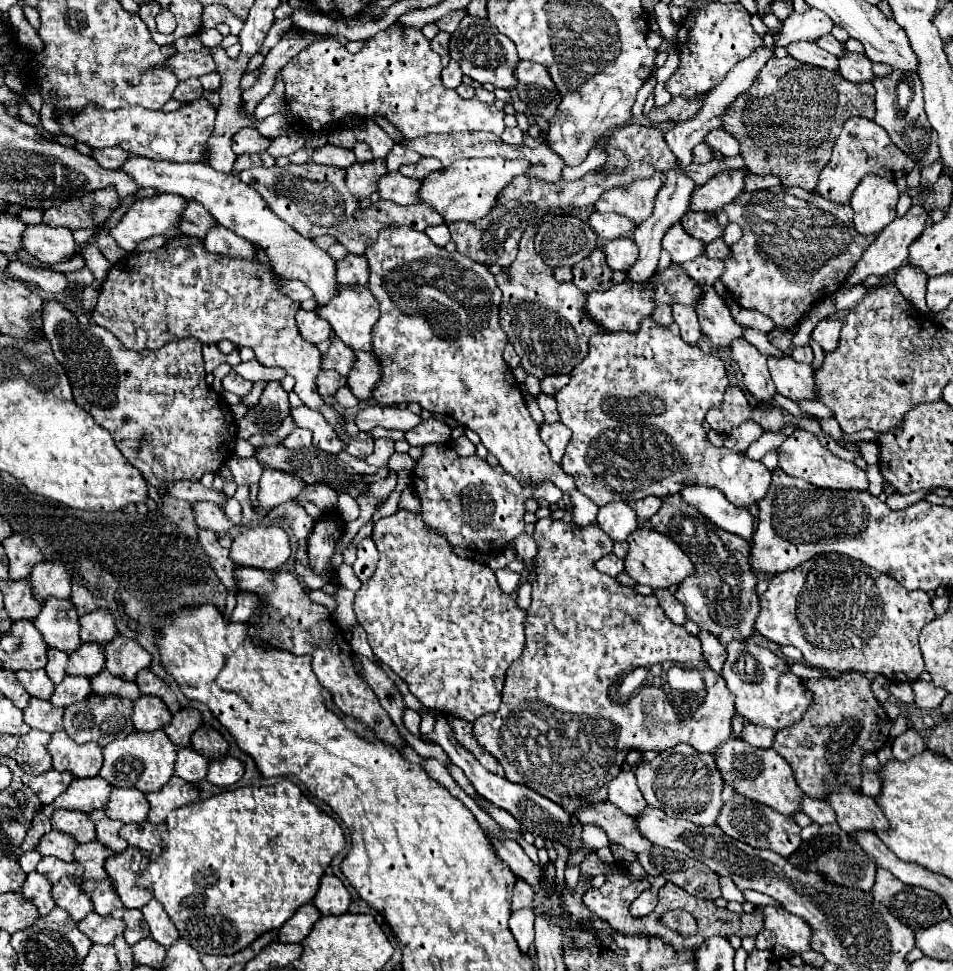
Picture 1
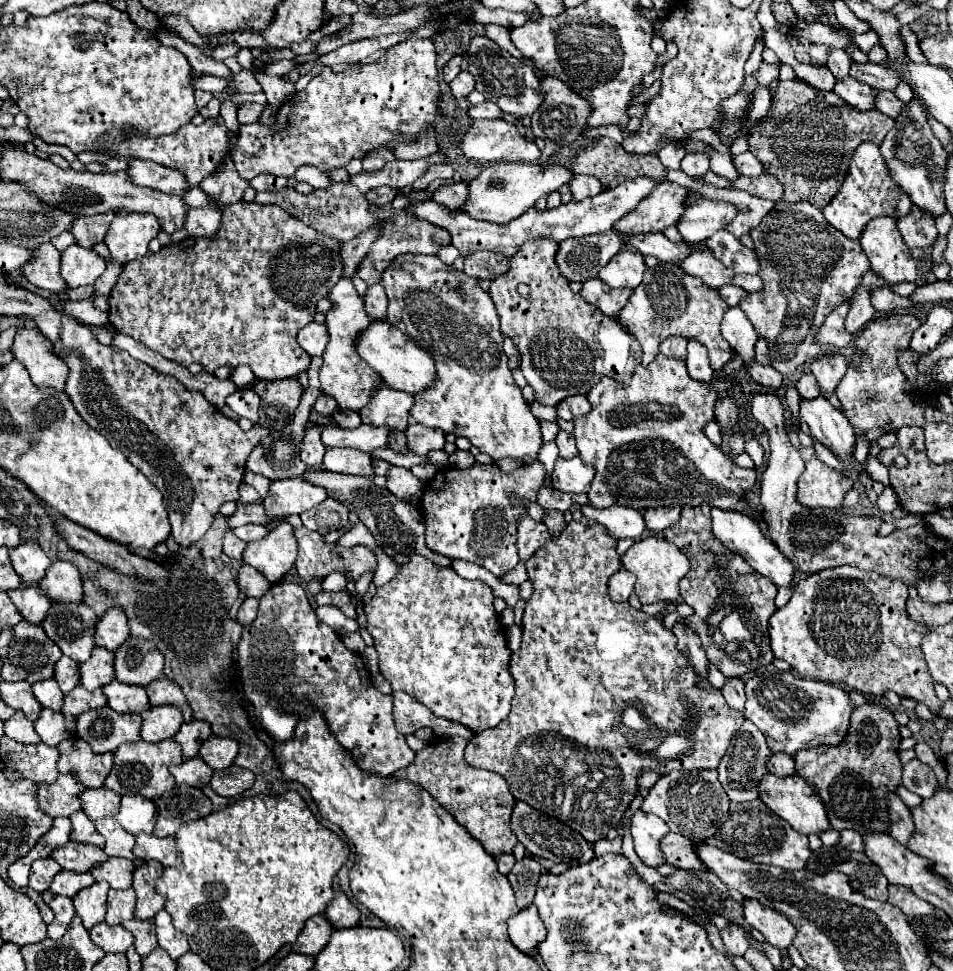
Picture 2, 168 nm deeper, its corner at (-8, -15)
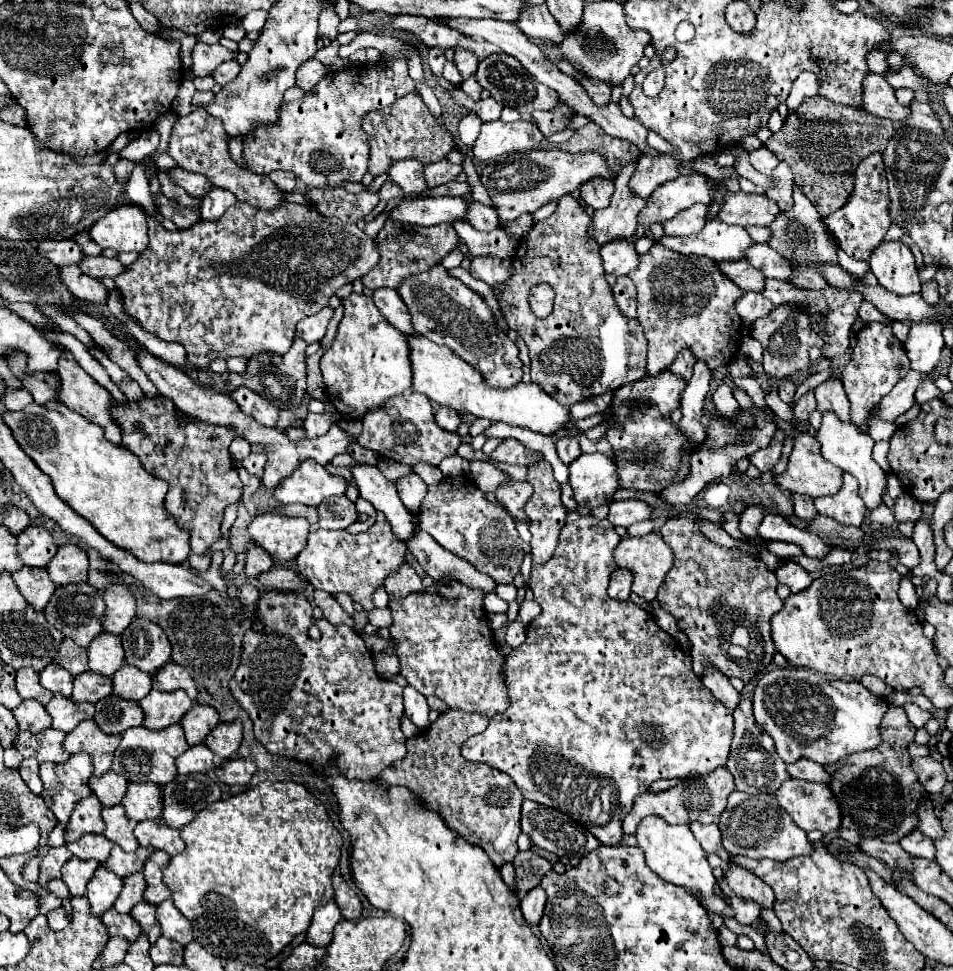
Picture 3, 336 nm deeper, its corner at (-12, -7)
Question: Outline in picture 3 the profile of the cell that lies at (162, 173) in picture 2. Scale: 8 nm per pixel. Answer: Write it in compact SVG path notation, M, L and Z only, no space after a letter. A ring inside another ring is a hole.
M169 168L169 176L179 188L189 192L191 196L203 196L211 188L209 180L205 180L205 176L201 176L197 172L185 172L181 168Z

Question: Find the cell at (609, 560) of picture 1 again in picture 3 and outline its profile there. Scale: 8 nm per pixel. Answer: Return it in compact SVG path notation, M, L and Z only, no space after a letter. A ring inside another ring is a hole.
M617 568L611 576L609 596L617 598L617 600L627 600L631 594L631 584L633 584L633 574L625 568Z

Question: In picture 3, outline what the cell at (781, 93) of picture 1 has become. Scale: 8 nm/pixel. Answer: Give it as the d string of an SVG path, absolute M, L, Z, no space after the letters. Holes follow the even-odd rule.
M817 94L803 100L795 112L787 114L783 128L771 134L771 138L765 142L765 148L769 148L791 168L795 184L825 218L829 212L841 208L845 196L849 196L857 164L873 152L883 152L897 128L901 128L899 122L877 118L863 108L833 104L829 98Z

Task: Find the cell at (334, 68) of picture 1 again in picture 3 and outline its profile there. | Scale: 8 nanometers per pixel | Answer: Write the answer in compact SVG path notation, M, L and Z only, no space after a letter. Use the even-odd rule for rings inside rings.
M383 54L381 60L375 64L375 66L369 66L369 64L351 64L349 68L345 70L337 70L337 72L327 72L323 76L323 80L311 90L311 92L305 92L301 100L295 100L295 102L283 102L281 108L279 108L279 120L273 124L273 126L267 126L267 128L257 128L253 130L251 134L253 136L247 136L243 140L243 160L247 164L249 170L257 172L257 174L269 174L271 170L289 170L293 172L295 176L299 176L303 180L303 184L307 184L309 188L327 188L327 186L339 186L343 180L351 180L351 182L361 182L363 174L367 172L367 164L369 164L369 134L361 128L363 124L363 118L373 112L373 110L381 110L381 108L387 108L391 106L395 100L415 92L415 82L411 80L409 76L409 56L389 56L389 54Z

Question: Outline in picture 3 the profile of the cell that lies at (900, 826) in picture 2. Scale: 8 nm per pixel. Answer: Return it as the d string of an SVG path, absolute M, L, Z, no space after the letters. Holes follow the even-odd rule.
M917 828L911 830L907 836L903 836L899 840L901 848L905 852L909 852L911 856L921 856L921 858L929 858L935 860L935 848L933 848L933 840L927 838L923 832L919 832Z

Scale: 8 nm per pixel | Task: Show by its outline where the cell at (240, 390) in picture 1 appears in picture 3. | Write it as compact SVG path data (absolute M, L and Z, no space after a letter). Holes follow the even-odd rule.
M239 386L239 388L231 390L229 396L239 404L239 408L241 408L245 414L253 416L259 424L271 426L271 428L275 426L277 416L279 416L279 410L277 410L275 406L271 406L269 400L265 400L263 396L259 396L257 392L253 392L251 388Z

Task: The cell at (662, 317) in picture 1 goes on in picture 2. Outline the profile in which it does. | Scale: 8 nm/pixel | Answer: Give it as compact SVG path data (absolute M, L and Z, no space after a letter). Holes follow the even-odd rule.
M673 336L673 338L667 338L663 344L661 344L661 352L669 358L677 358L677 360L685 360L687 356L687 340L681 338L681 336Z

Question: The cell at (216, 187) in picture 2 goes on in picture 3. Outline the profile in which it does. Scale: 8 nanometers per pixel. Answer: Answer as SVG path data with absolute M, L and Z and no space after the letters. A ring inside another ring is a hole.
M213 186L209 192L205 192L203 196L203 204L201 204L201 218L203 220L217 220L225 214L225 210L229 206L235 204L235 196L233 192L225 192L223 188Z

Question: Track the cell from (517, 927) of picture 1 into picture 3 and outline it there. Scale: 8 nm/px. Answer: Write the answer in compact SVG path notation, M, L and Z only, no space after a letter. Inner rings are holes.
M541 886L533 888L523 900L521 900L521 912L523 912L523 918L531 924L531 926L537 926L545 914L545 904L547 904L547 894Z

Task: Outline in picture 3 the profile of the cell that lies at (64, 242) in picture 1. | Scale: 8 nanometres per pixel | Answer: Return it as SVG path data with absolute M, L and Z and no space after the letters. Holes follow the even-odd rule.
M85 254L77 266L91 278L105 278L105 276L115 278L119 272L123 272L123 266L117 258L107 258L103 254L99 254L99 256Z

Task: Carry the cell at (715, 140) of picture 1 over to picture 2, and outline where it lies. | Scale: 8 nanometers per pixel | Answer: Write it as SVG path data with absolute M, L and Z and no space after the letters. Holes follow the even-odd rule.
M743 152L743 154L735 156L733 164L735 164L735 168L741 176L761 176L761 174L765 174L763 164L751 152Z

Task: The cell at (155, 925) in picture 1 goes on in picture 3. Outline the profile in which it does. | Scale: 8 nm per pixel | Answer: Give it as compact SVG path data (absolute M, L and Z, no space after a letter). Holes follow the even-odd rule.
M165 900L157 906L157 920L161 924L161 930L163 930L163 936L169 938L169 940L175 940L179 942L181 946L187 946L193 936L191 936L191 928L189 928L189 922L185 920L185 916L175 908L173 900Z

